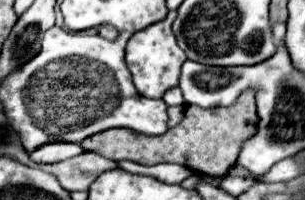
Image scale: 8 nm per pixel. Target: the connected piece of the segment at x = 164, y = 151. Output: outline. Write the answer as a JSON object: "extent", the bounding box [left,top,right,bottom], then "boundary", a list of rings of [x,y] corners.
{"extent":[81,91,259,177],"boundary":[[[245,91],[233,107],[219,109],[203,109],[197,105],[189,105],[185,109],[185,117],[179,125],[171,127],[167,133],[151,137],[143,133],[135,133],[131,129],[107,129],[95,133],[81,141],[85,151],[95,151],[113,161],[137,161],[141,165],[157,165],[157,163],[181,163],[195,173],[209,177],[223,177],[229,167],[237,163],[241,145],[255,135],[255,127],[259,125],[259,115],[255,111],[253,91]]]}

